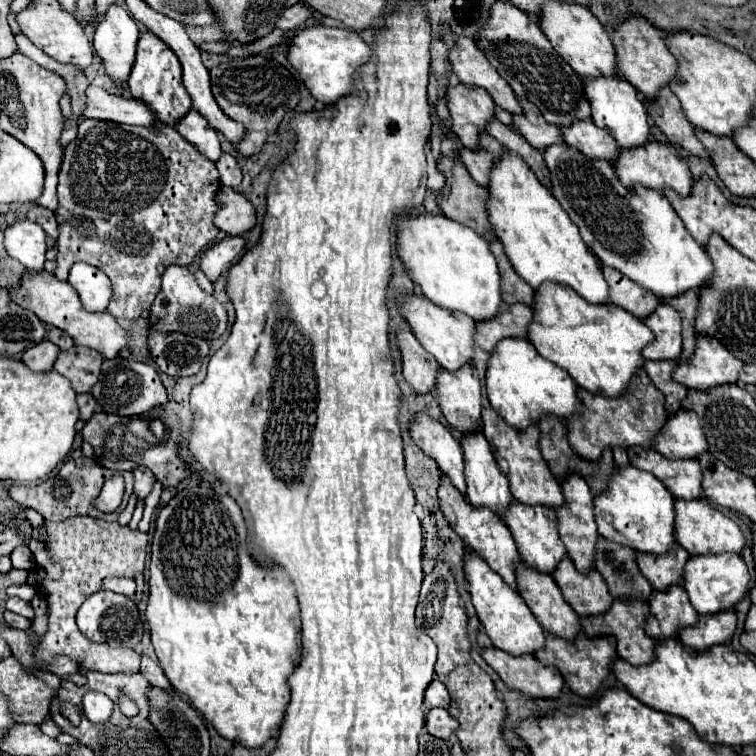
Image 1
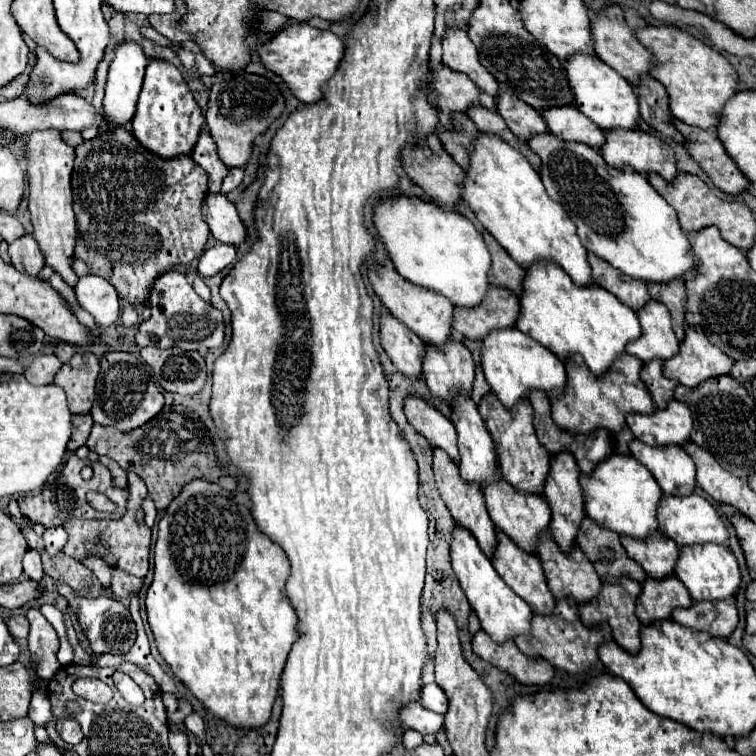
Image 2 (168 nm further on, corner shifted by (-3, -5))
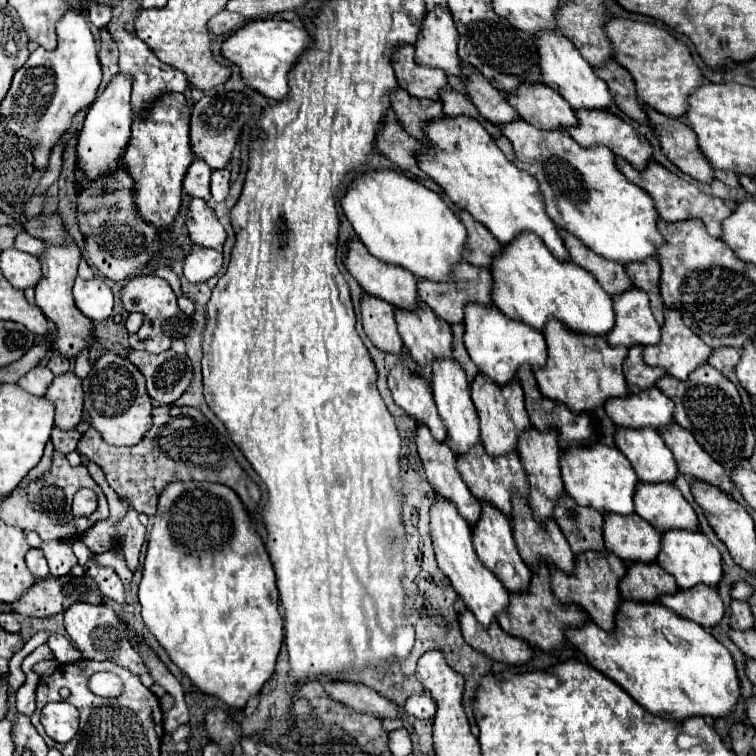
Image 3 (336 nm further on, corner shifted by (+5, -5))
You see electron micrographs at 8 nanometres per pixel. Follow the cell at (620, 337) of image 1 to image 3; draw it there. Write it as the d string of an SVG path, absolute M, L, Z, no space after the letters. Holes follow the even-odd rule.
M519 233L511 243L503 245L499 257L491 263L491 275L493 305L507 317L533 325L535 329L543 329L547 319L555 317L577 333L605 337L615 323L611 295L583 267L553 257L535 233Z

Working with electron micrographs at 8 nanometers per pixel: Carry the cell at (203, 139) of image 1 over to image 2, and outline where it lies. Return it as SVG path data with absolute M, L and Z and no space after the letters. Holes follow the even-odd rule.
M207 129L201 131L201 135L199 135L199 139L191 151L191 157L209 173L209 191L211 193L221 191L221 181L229 173L229 167L219 159L217 145L211 139Z

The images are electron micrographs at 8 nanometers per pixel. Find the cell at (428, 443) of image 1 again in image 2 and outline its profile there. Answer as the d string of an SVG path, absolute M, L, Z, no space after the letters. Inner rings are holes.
M407 397L405 415L409 425L423 435L431 447L443 449L455 463L459 463L459 447L457 447L457 433L453 423L443 417L433 405L425 403L419 397Z

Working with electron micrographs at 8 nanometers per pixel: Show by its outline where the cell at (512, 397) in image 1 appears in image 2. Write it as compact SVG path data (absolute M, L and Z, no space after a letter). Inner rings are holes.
M503 329L503 333L491 333L491 337L483 341L481 363L491 391L499 397L505 409L513 409L519 401L527 399L531 391L561 395L567 383L563 361L559 361L559 357L555 357L551 351L543 349L543 345L531 341L531 337L527 337L519 329Z

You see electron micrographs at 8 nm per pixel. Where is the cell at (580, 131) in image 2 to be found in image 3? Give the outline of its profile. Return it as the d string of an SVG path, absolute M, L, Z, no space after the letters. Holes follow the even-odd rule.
M519 85L513 93L505 93L509 105L539 129L561 129L577 125L577 117L567 101L547 85Z

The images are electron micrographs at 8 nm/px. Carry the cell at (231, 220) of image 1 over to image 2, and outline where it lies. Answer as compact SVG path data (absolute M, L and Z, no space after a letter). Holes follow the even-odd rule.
M209 193L203 201L203 217L217 241L239 247L247 239L247 229L239 219L235 203L231 203L227 195Z

